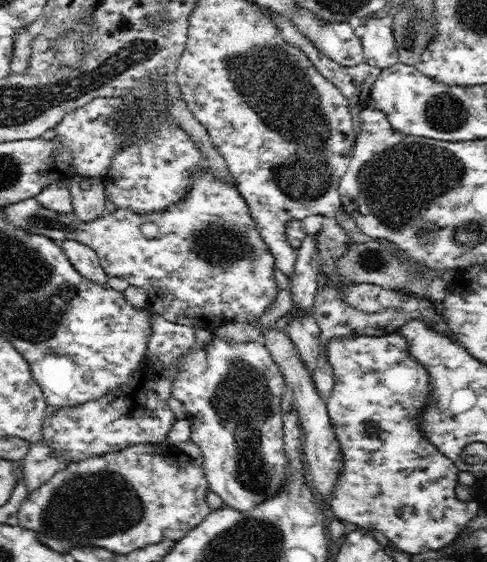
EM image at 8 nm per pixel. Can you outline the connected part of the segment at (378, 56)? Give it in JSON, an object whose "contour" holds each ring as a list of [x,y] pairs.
{"contour":[[[381,19],[367,20],[366,33],[360,38],[365,63],[376,68],[390,68],[399,62],[393,31]]]}

